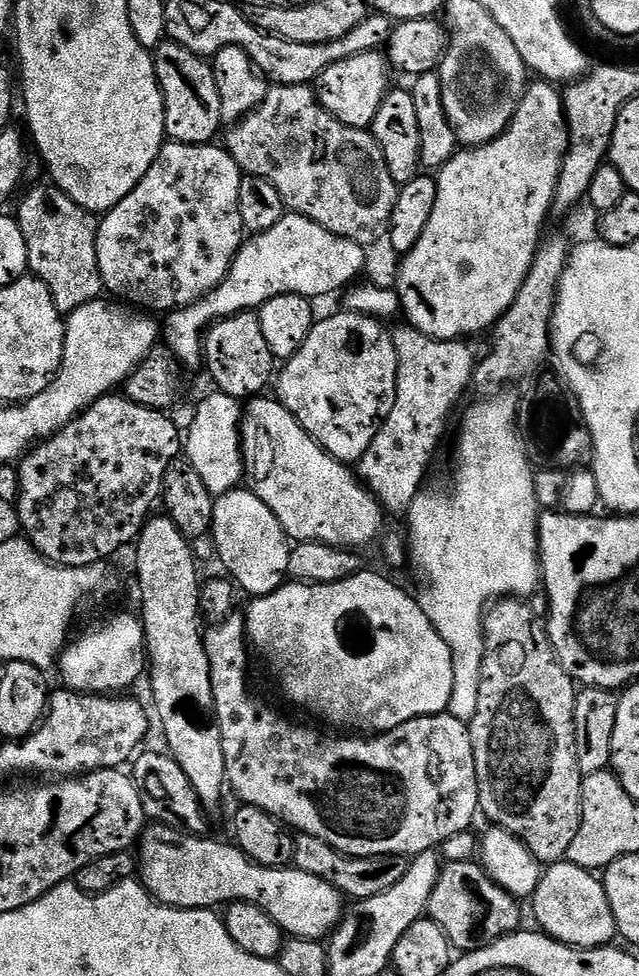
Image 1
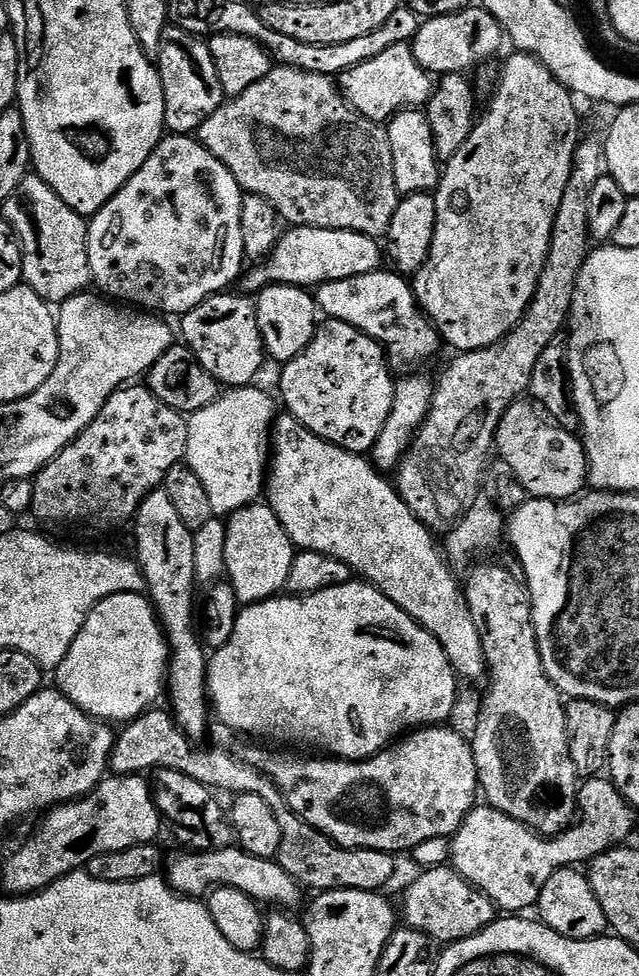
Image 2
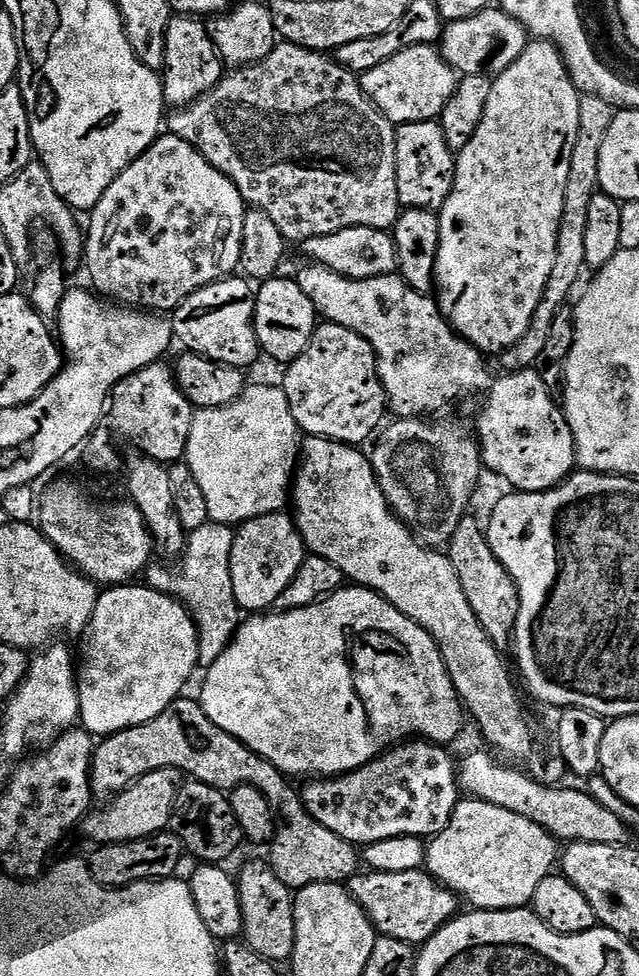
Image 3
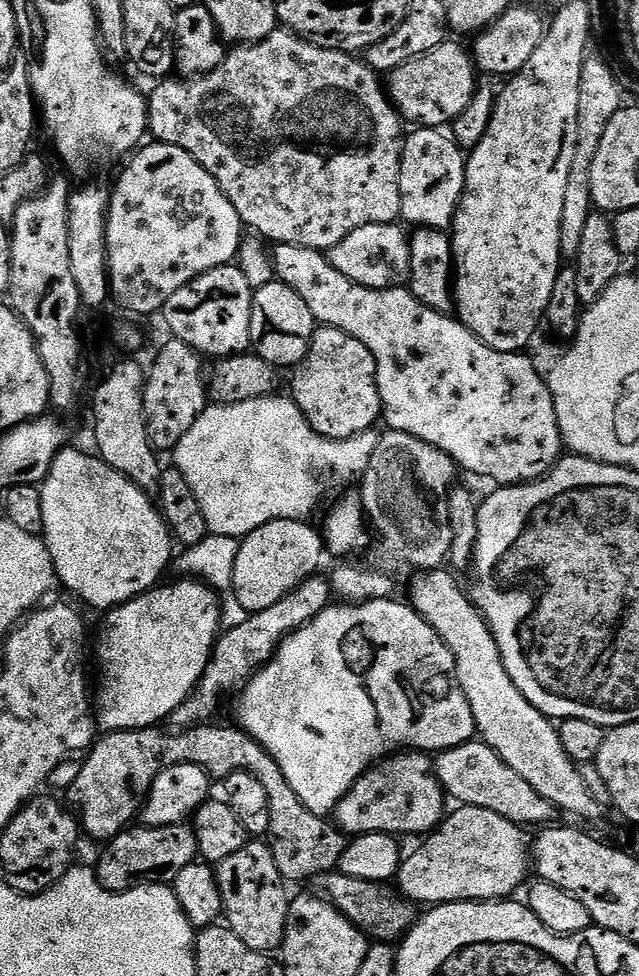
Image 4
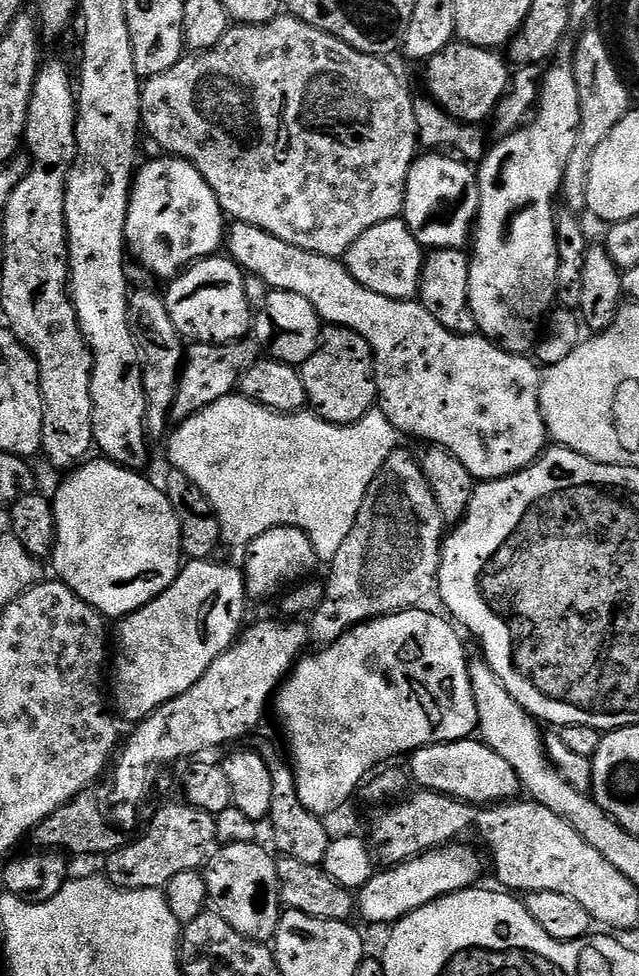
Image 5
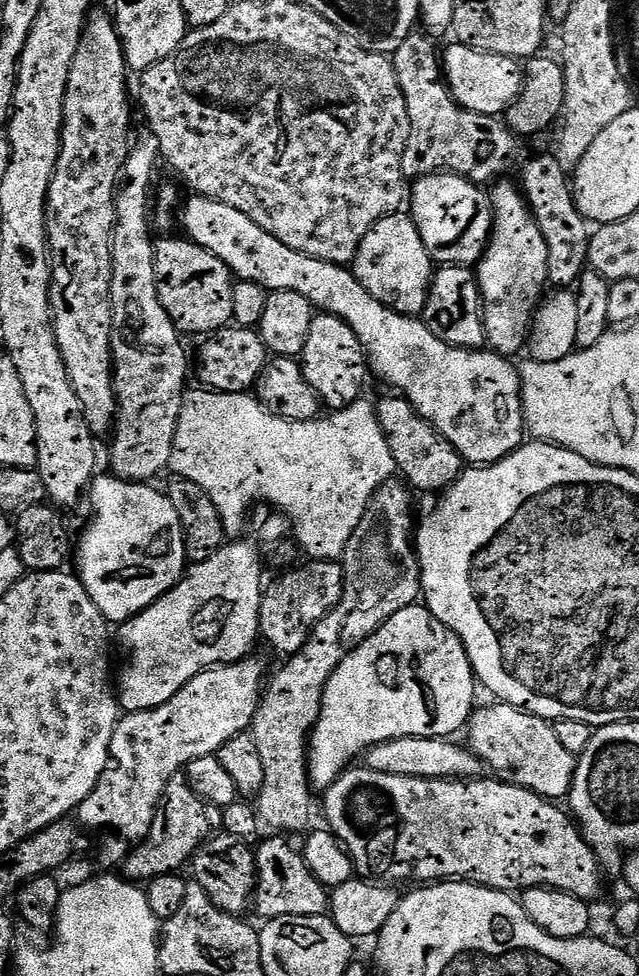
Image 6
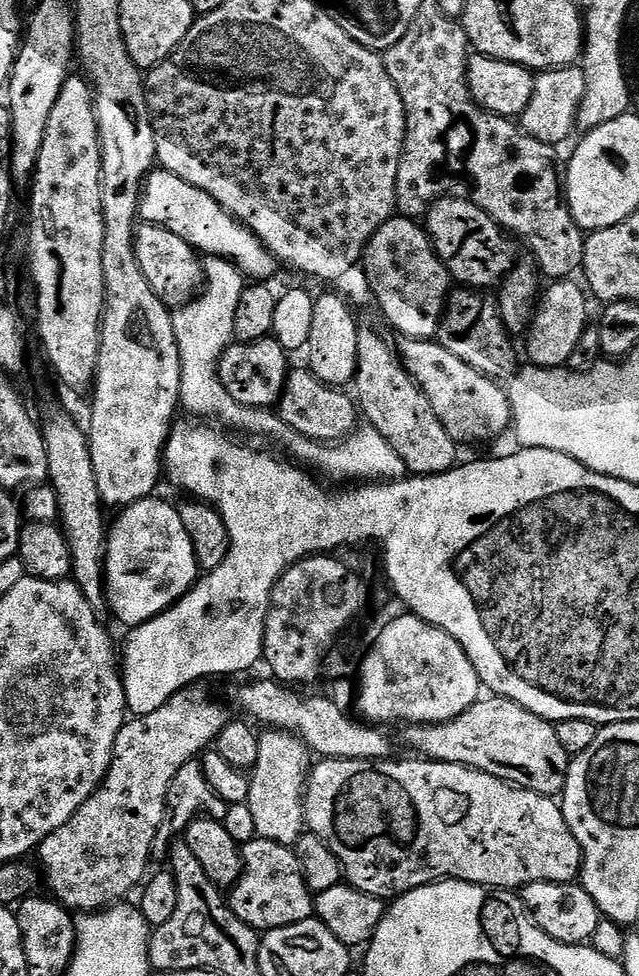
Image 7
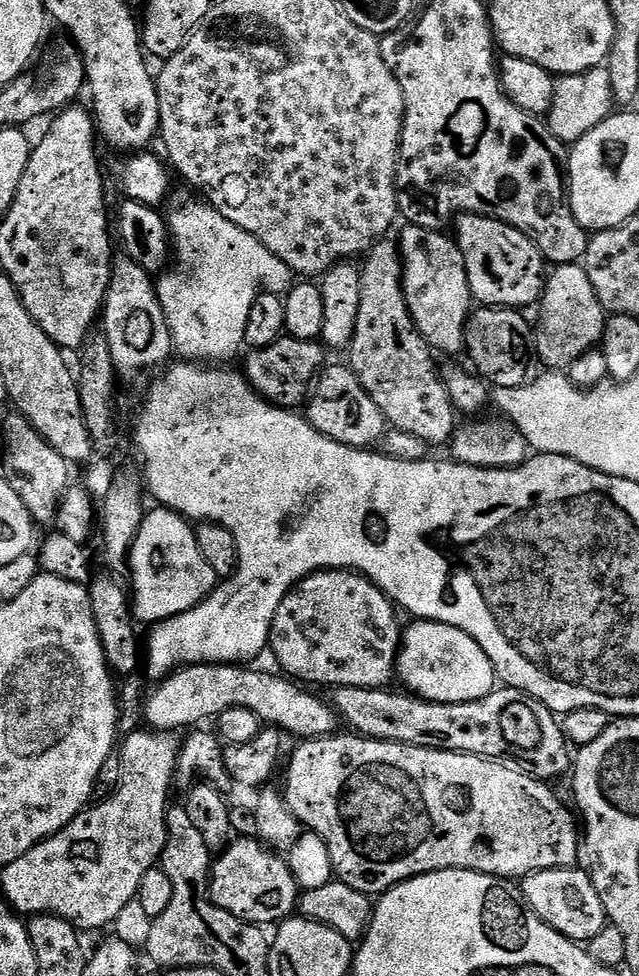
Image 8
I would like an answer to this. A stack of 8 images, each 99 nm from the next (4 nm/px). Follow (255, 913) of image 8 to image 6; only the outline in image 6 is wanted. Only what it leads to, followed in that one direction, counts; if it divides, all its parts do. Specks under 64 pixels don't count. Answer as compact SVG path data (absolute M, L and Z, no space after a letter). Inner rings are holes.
M272 834L269 840L264 840L260 844L260 848L255 849L256 854L256 894L254 897L254 912L264 916L265 921L277 920L278 918L286 918L287 916L322 916L329 911L330 908L330 892L325 888L322 882L318 882L318 878L314 878L314 874L306 866L303 855L299 851L296 852L284 840L285 837L280 834Z

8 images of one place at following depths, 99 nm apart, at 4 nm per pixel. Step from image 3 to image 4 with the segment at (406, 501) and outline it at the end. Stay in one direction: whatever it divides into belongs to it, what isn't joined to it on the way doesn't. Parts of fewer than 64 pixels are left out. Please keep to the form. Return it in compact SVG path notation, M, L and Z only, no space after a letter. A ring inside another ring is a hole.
M385 431L359 481L358 495L364 505L364 515L371 531L380 535L380 548L388 560L404 568L416 568L417 573L439 569L447 561L452 531L448 521L448 495L457 483L458 465L442 450L422 444L405 432Z

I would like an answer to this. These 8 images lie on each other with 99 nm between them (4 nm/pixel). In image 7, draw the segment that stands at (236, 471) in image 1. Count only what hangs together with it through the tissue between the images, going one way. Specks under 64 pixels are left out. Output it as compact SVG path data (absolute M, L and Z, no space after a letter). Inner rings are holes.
M208 258L203 261L203 266L204 283L198 295L172 312L174 338L178 342L178 358L182 366L180 403L183 411L193 412L188 414L196 418L219 422L229 429L237 428L232 429L237 433L253 432L256 436L273 436L276 440L284 436L284 448L289 452L285 453L289 457L336 480L391 482L401 479L406 469L402 458L398 458L398 450L394 450L394 446L390 446L390 442L386 442L386 438L382 438L382 434L370 426L357 427L345 440L326 445L287 428L275 411L247 408L230 398L220 380L220 359L234 340L234 310L238 310L238 298L242 298L246 277L229 260Z

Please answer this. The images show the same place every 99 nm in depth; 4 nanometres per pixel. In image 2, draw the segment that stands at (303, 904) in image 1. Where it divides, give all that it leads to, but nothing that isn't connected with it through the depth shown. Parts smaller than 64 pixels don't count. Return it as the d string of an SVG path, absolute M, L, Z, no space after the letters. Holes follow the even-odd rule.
M238 846L211 852L184 850L181 853L181 856L176 856L173 860L171 857L166 864L166 879L179 895L204 898L213 888L233 888L242 890L242 894L261 905L272 904L268 906L275 906L280 910L296 910L292 908L300 904L300 883L290 878L290 874L286 874L286 870L282 870L275 859L254 858L254 854L243 852Z

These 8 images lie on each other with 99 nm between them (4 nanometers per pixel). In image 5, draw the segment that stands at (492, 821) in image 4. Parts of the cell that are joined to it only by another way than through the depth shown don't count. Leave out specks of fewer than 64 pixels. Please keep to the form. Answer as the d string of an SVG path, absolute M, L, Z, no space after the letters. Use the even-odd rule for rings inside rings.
M464 842L430 848L401 864L391 865L387 870L373 871L371 878L358 889L358 916L368 924L391 926L431 900L473 887L479 881L476 879L480 876L480 856L470 845L460 843Z

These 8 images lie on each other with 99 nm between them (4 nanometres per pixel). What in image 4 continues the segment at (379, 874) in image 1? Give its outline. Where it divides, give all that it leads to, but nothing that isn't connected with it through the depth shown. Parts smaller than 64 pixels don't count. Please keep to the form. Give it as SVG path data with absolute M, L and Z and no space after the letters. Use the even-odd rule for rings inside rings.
M216 723L188 726L176 730L180 732L173 736L163 732L160 726L104 732L87 749L83 757L84 765L73 778L72 789L68 792L69 798L77 804L74 812L83 835L99 842L112 840L137 819L138 809L146 793L164 767L176 763L194 763L204 768L216 782L224 781L235 772L249 772L258 778L258 782L262 782L266 798L270 798L270 830L267 839L274 854L274 862L285 881L310 882L316 876L337 871L346 847L345 833L335 823L314 814L304 805L298 794L294 794L290 782L286 782L286 774L282 774L278 762L270 758L268 751L249 732L239 726L223 728Z

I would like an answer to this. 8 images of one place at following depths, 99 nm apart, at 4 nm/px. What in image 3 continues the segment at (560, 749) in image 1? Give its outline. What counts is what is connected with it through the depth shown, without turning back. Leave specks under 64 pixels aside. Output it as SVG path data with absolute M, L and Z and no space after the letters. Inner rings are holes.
M466 515L462 522L458 522L458 530L454 530L454 534L448 539L446 555L454 566L454 574L458 574L458 582L462 582L462 590L470 602L470 610L474 610L482 630L486 630L497 648L504 650L509 647L512 631L518 622L520 595L508 571L490 550L485 525L481 521L479 524L474 516Z

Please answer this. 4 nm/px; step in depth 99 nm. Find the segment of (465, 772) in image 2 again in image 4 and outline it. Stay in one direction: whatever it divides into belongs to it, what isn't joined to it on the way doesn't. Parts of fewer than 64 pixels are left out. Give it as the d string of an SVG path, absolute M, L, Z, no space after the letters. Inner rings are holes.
M404 750L379 761L356 779L354 786L336 803L334 823L341 832L352 838L375 832L384 832L397 838L423 837L440 827L440 821L446 815L444 800L446 793L440 785L440 779L436 777L433 757L419 750Z

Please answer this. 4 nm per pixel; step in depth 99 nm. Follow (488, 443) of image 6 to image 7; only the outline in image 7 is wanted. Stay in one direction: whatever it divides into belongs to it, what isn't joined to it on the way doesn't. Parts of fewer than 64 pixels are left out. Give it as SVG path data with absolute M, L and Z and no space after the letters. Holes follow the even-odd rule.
M159 166L153 167L144 181L144 190L140 193L139 219L145 224L157 224L170 234L178 234L191 248L199 253L220 260L229 260L239 272L252 282L268 282L278 269L278 261L272 251L258 239L240 220L236 220L206 190L182 182L178 174ZM401 339L398 355L410 378L426 394L438 422L446 426L446 434L457 445L484 444L487 440L496 440L512 426L512 399L509 398L505 385L498 380L483 376L474 366L466 366L462 358L454 358L435 339Z

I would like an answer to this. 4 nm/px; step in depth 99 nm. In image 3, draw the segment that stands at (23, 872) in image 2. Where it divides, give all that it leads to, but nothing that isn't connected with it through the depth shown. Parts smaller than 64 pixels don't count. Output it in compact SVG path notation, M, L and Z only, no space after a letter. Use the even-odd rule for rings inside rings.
M176 768L152 771L150 774L144 775L138 783L115 797L105 807L109 807L105 812L99 812L99 810L89 812L84 817L82 832L85 832L93 840L93 845L99 846L101 844L134 842L167 831L171 825L172 812L183 780L183 773L177 771Z

